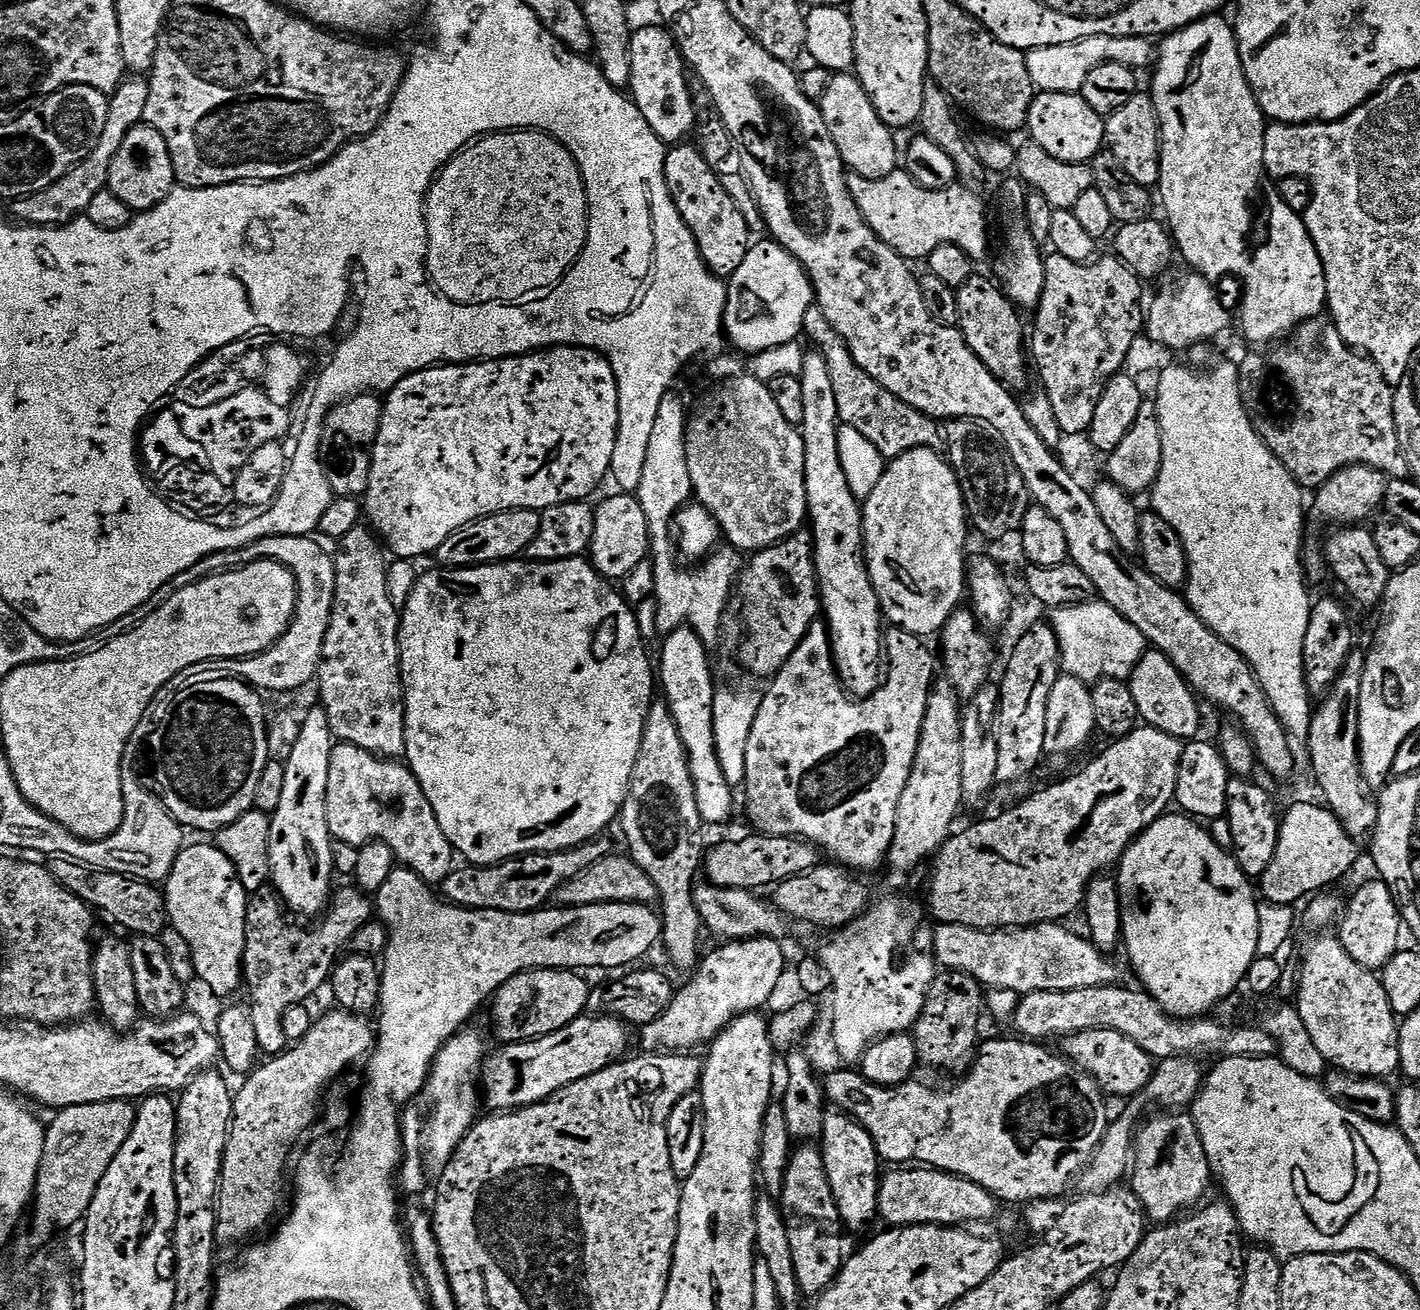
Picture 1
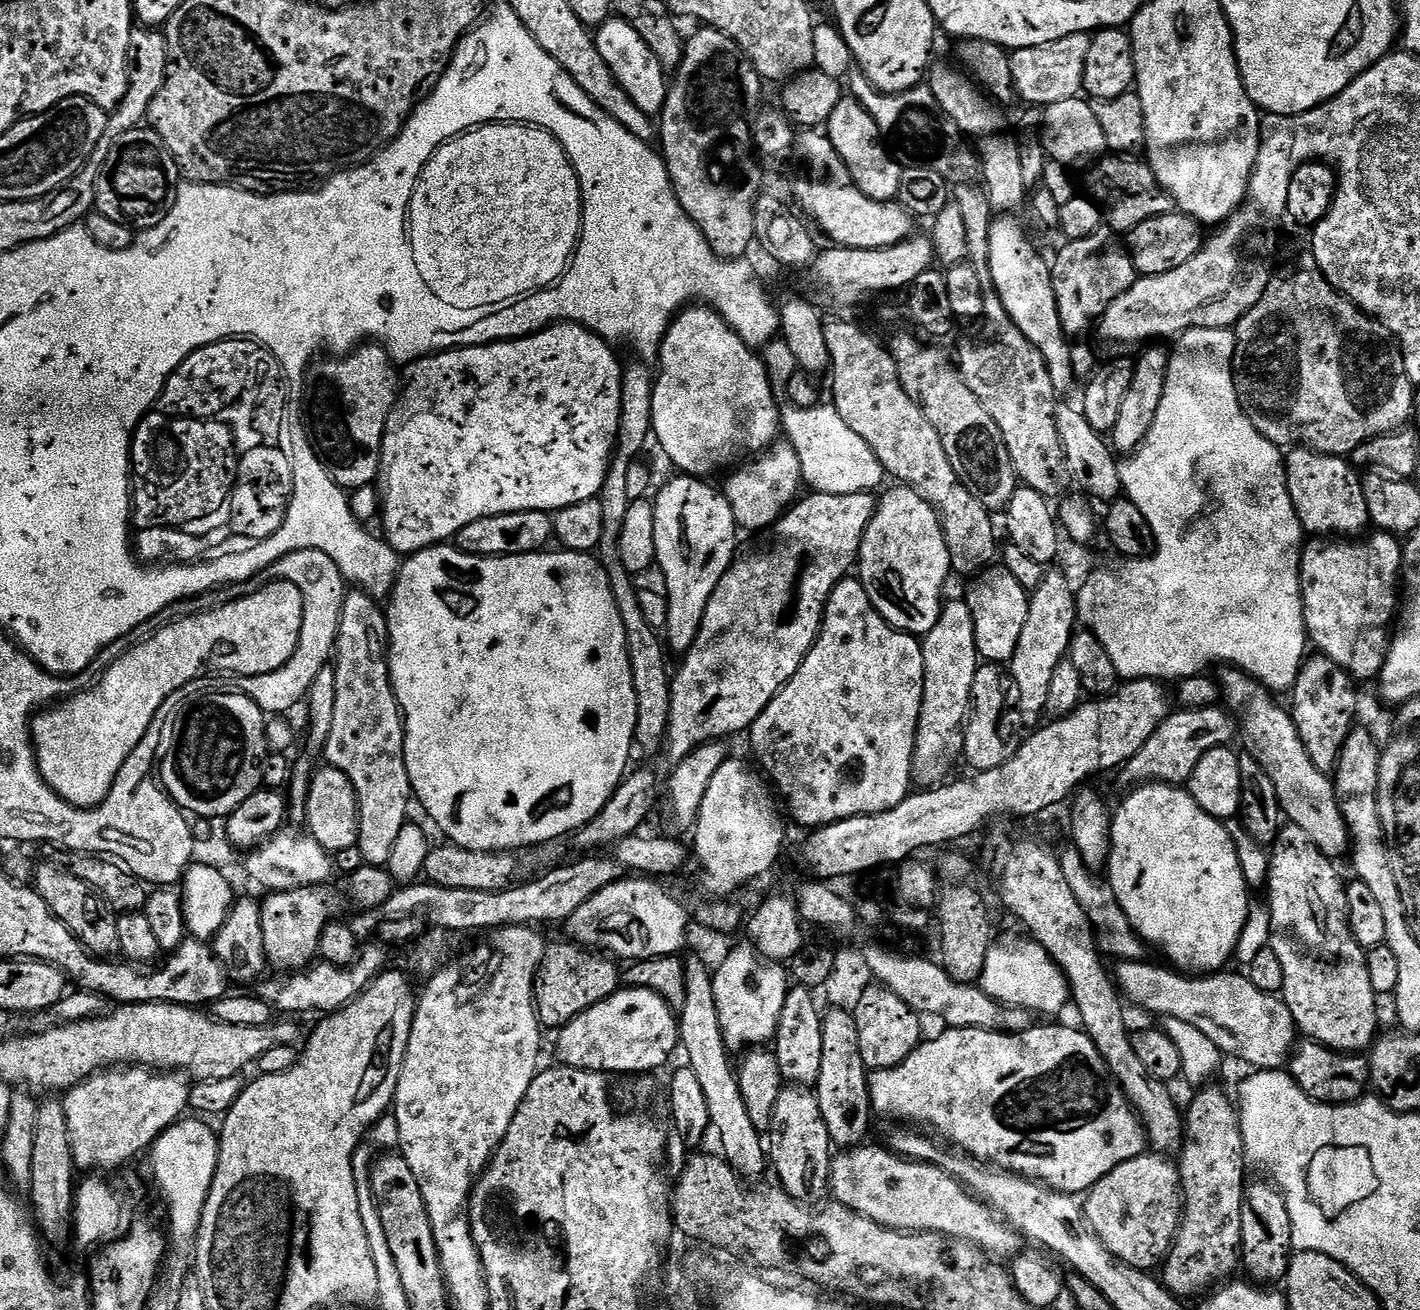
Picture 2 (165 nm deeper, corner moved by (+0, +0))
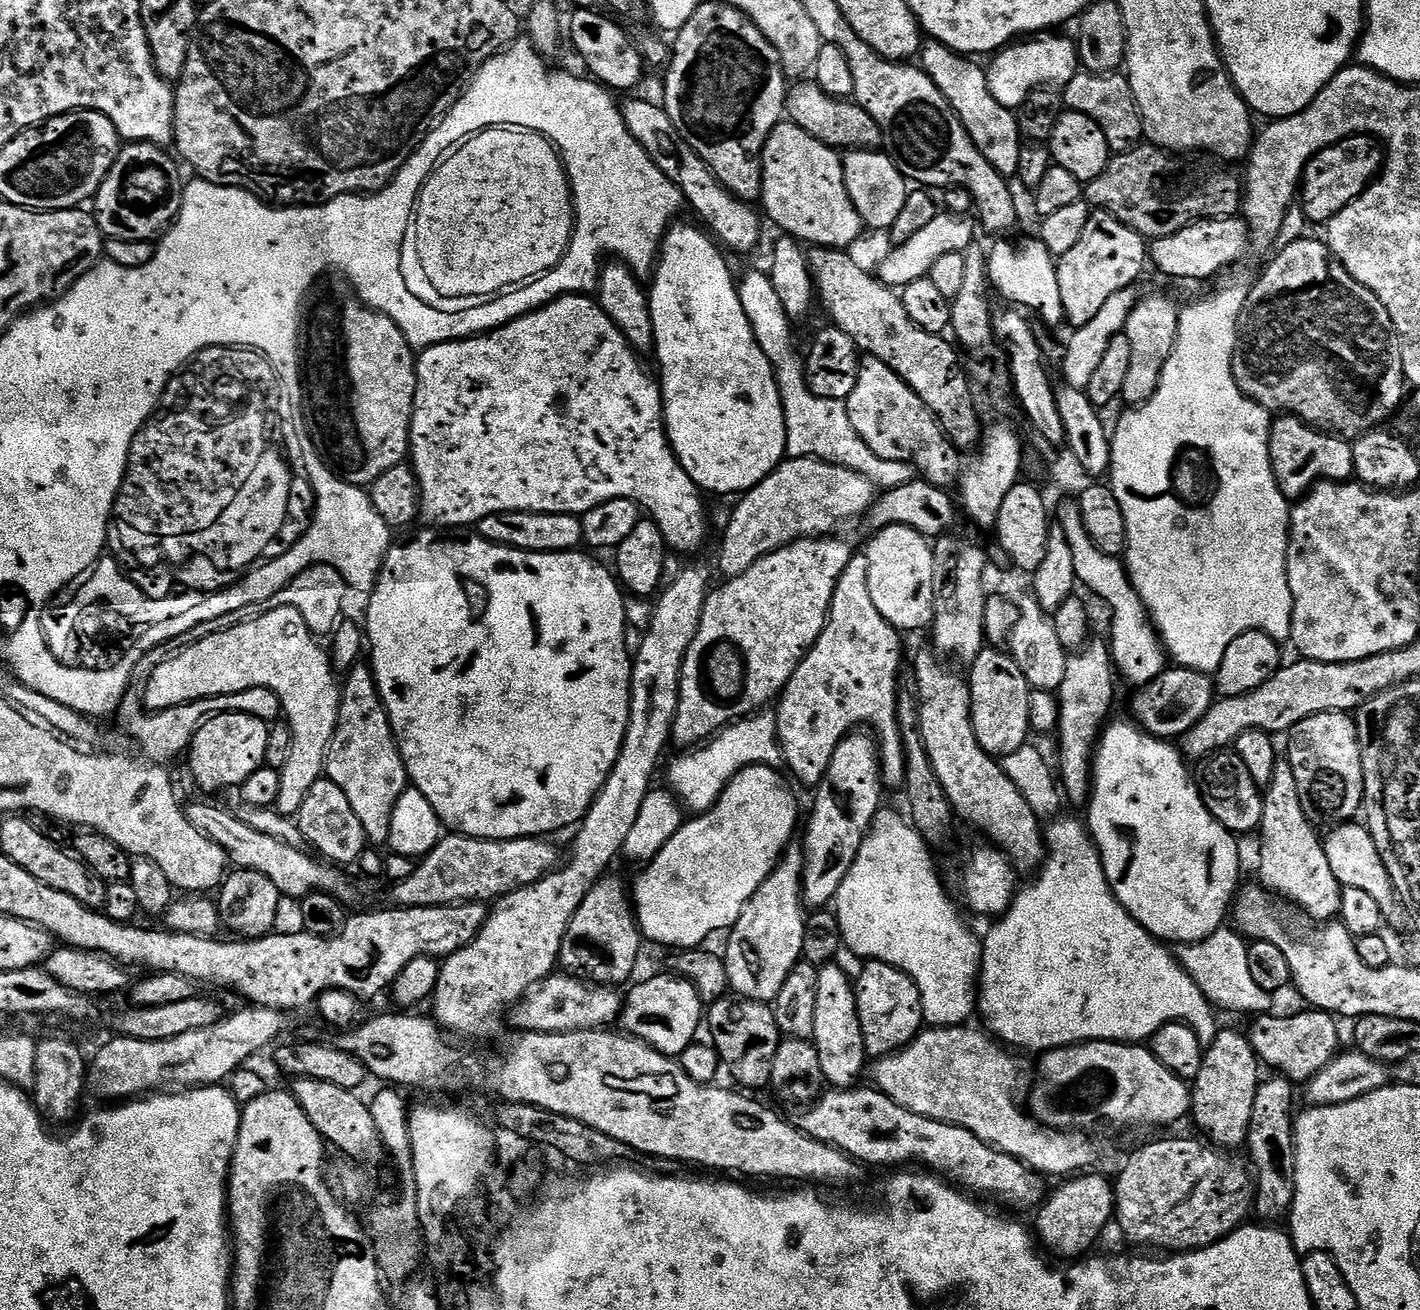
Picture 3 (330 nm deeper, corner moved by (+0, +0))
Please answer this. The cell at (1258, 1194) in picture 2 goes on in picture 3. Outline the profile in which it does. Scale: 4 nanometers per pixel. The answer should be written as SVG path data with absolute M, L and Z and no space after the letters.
M1279 1074L1265 1079L1258 1094L1254 1094L1254 1111L1250 1114L1250 1126L1246 1149L1252 1155L1254 1169L1254 1212L1264 1222L1280 1222L1292 1210L1296 1193L1296 1138L1294 1135L1294 1111L1292 1112L1293 1081Z

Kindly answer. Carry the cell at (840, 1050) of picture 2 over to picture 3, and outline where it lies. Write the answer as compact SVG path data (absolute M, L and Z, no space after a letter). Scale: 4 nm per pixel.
M835 962L819 969L817 978L817 1012L814 1014L814 1030L811 1039L822 1058L824 1079L833 1089L853 1087L864 1068L869 1054L864 1048L864 1035L860 1015L856 1009L856 988L849 976Z

